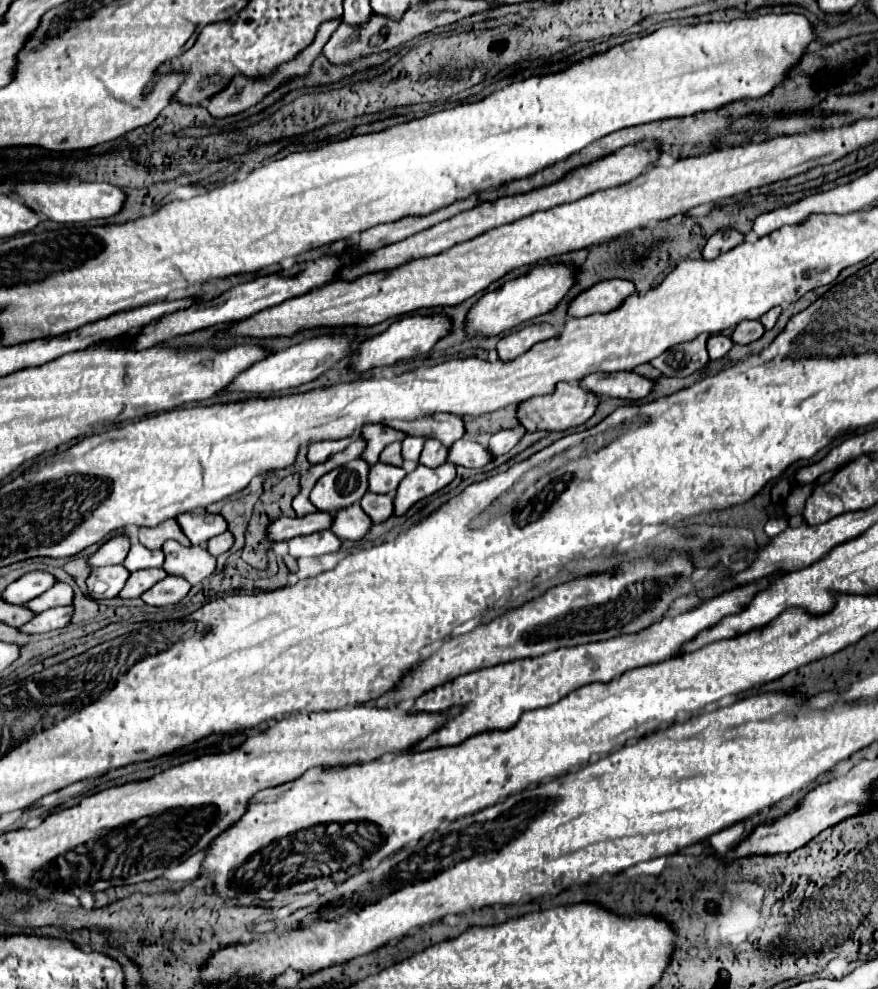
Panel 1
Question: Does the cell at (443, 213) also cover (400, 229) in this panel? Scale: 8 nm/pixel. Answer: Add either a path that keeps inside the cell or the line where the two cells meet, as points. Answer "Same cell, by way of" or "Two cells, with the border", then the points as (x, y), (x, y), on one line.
Same cell, by way of (421, 223)

